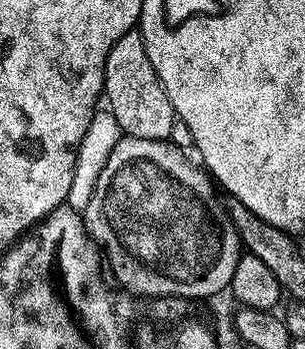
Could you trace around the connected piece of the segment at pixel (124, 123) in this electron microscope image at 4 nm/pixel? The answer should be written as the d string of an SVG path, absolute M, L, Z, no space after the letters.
M141 30L124 33L124 37L112 45L106 62L104 99L110 102L107 103L108 110L116 117L116 125L120 125L123 136L139 141L169 140L176 116L156 69L152 69L152 61L148 61Z

